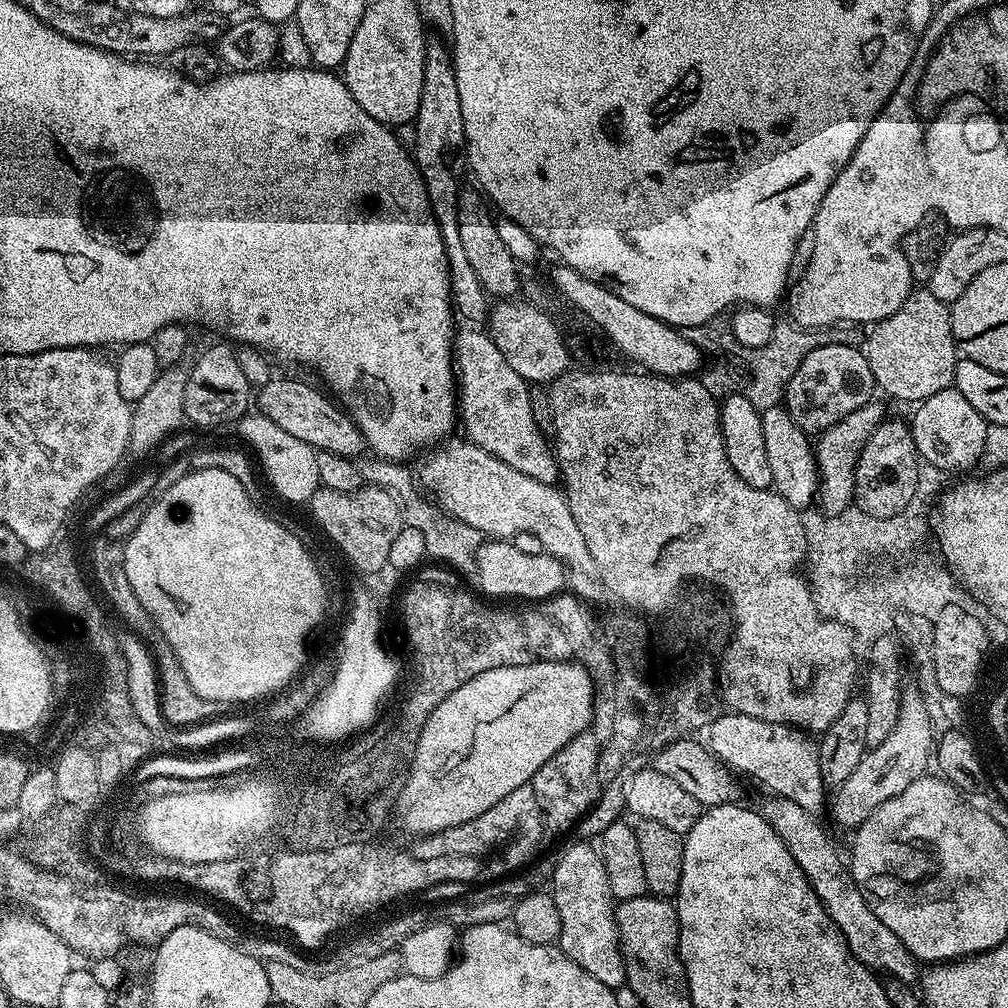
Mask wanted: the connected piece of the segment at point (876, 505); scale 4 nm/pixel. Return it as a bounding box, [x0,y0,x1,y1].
[854,419,922,516]

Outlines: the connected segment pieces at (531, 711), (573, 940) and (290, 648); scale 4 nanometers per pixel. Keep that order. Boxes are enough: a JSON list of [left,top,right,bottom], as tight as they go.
[[394,659,591,838],[550,843,626,990],[123,471,326,706]]

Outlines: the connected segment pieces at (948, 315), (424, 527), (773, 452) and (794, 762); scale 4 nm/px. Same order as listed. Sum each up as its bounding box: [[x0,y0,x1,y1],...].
[[866,291,958,402],[359,458,486,573],[761,405,819,509],[706,711,826,814]]

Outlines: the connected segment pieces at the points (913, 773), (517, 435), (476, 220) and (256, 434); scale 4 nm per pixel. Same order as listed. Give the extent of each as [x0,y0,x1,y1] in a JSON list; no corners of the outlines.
[[830,690,934,830],[454,326,560,485],[458,187,521,297],[238,414,322,505]]

